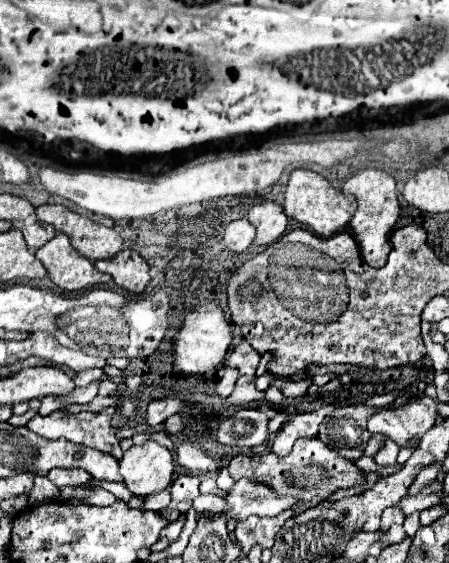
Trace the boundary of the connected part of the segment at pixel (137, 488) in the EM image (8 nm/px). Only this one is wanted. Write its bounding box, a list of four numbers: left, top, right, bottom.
[121,440,173,496]

